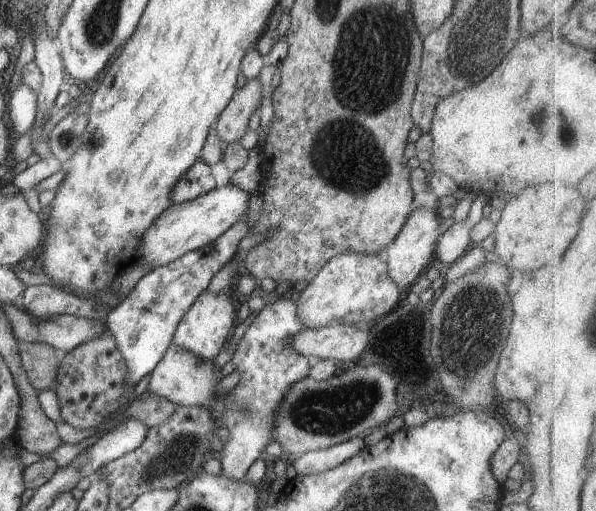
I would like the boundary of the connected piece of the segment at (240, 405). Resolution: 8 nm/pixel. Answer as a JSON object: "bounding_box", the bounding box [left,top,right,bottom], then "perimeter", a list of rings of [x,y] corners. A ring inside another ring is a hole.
{"bounding_box":[215,296,313,480],"perimeter":[[[288,296],[270,298],[236,345],[232,361],[240,373],[240,380],[230,391],[230,397],[225,397],[223,409],[218,411],[221,424],[229,429],[229,440],[224,442],[223,450],[215,454],[219,457],[222,473],[229,479],[241,480],[251,464],[263,457],[265,447],[273,441],[274,409],[285,392],[308,375],[313,361],[292,348],[294,335],[303,328],[298,320],[296,302]]]}

